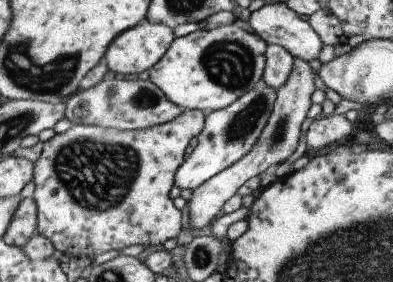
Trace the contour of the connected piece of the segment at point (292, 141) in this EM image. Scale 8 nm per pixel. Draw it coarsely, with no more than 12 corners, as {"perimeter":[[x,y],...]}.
{"perimeter":[[292,58],[251,149],[186,201],[194,233],[295,151],[316,75]]}

